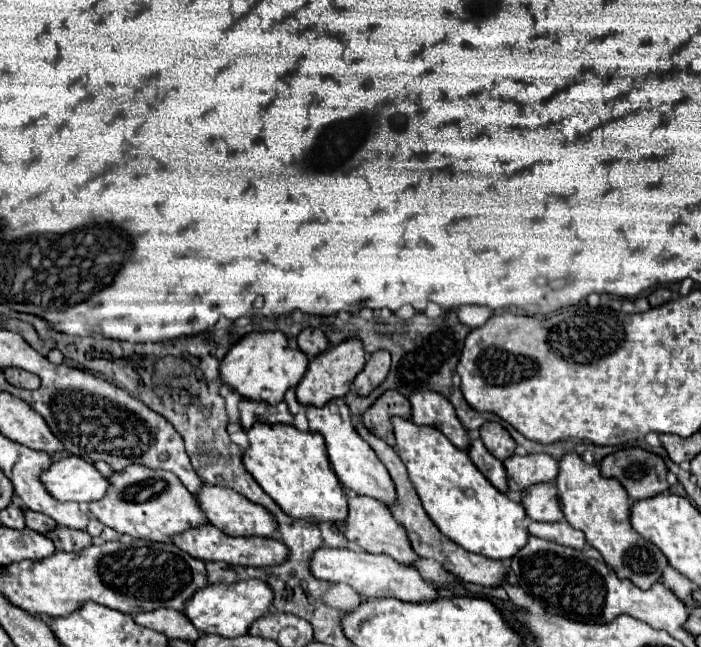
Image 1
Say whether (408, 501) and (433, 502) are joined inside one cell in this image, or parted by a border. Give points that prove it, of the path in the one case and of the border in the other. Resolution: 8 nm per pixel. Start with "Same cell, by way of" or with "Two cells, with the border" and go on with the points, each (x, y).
Two cells, with the border (394, 447), (399, 459), (407, 468), (408, 476), (422, 501), (426, 514), (436, 524), (438, 530), (462, 548), (490, 559)

